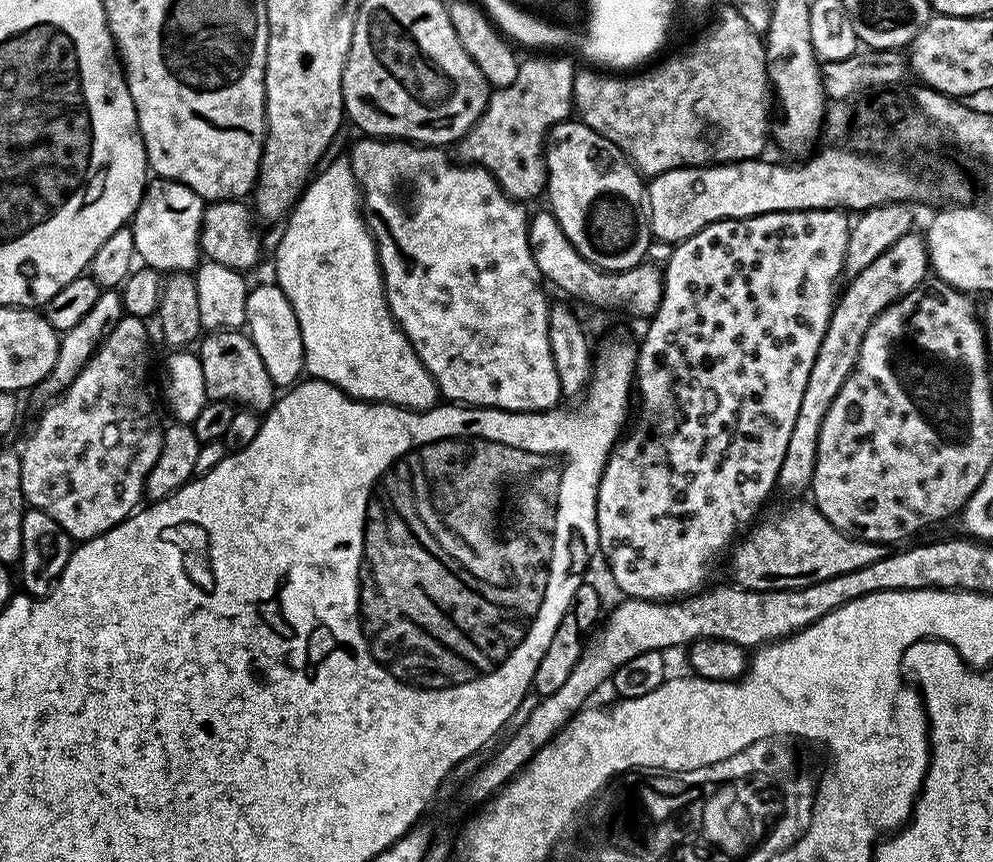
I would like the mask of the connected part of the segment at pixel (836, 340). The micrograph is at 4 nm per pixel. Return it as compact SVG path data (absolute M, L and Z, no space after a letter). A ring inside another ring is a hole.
M915 231L907 232L894 246L890 246L862 274L851 277L848 286L839 293L836 305L832 307L832 317L826 326L826 334L822 338L822 346L818 346L818 358L814 358L814 366L810 366L810 379L806 381L806 391L802 393L802 406L798 406L798 419L794 422L794 430L790 430L790 442L786 445L786 458L782 458L782 470L778 470L776 483L779 491L789 492L796 498L799 492L807 493L812 487L814 462L818 450L818 434L822 430L822 418L826 418L826 410L838 398L838 390L842 390L842 382L850 378L854 366L858 362L858 350L862 350L862 338L866 338L866 330L886 310L906 294L925 283L924 275L929 275L928 245L923 235L916 236Z

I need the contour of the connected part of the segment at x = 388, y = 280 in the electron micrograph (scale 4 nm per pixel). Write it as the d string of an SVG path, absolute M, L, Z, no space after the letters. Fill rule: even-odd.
M360 138L352 148L352 173L360 185L362 211L368 230L376 242L376 257L380 259L380 274L384 278L384 296L388 299L388 309L404 331L404 336L414 346L418 358L434 378L436 391L445 401L473 408L499 408L501 412L546 412L555 409L559 405L556 403L561 403L562 397L558 386L558 370L554 370L554 354L550 354L550 299L548 300L547 294L544 293L545 285L528 245L529 213L524 213L525 205L512 199L485 168L467 162L457 162L444 152L447 151L440 146L379 138Z

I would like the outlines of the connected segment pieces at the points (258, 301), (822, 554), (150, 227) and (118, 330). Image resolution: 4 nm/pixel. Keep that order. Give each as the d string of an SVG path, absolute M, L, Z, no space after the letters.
M274 282L253 285L248 291L246 316L247 335L254 342L255 350L261 355L273 385L278 388L291 387L304 372L304 343L301 326L289 299Z
M792 502L792 505L777 520L762 521L763 519L761 519L735 545L736 557L733 558L732 564L736 569L733 570L732 576L736 579L733 581L739 587L749 588L755 592L769 592L783 588L805 588L807 584L822 582L826 578L834 578L838 574L850 574L850 570L862 570L862 566L870 566L870 562L878 562L878 558L885 556L885 545L845 536L817 510L815 503L796 503L800 502Z
M153 179L130 221L139 263L161 274L192 272L202 260L200 227L205 207L206 201L190 186L177 180Z
M124 315L115 326L109 331L100 347L93 352L92 357L84 363L80 369L78 378L70 382L70 386L64 389L59 396L51 401L52 404L40 416L40 421L36 424L36 429L28 436L24 448L19 449L20 461L22 462L22 494L25 501L31 507L42 510L66 530L66 534L72 537L73 541L83 542L93 540L95 536L100 536L106 530L118 526L123 520L127 520L141 507L142 501L146 496L148 486L148 475L154 470L154 462L158 462L160 451L164 445L165 429L160 428L160 416L156 413L156 400L152 397L152 388L148 385L148 328L143 319L138 316Z

